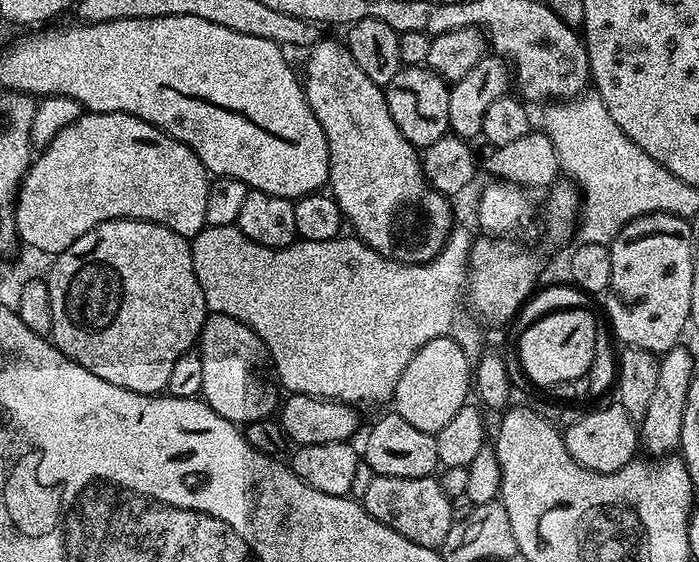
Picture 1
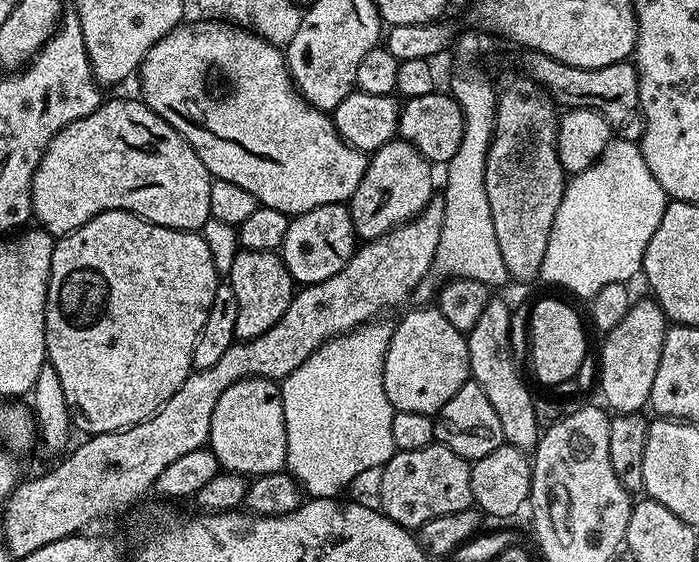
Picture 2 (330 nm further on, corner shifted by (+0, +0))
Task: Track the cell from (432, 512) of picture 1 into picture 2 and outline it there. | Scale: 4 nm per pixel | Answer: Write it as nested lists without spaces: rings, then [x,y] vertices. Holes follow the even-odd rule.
[[[433,442],[422,450],[397,451],[378,472],[379,511],[394,522],[398,522],[398,526],[409,530],[420,529],[423,524],[430,522],[430,518],[458,514],[473,507],[471,474],[471,463],[439,442]]]

